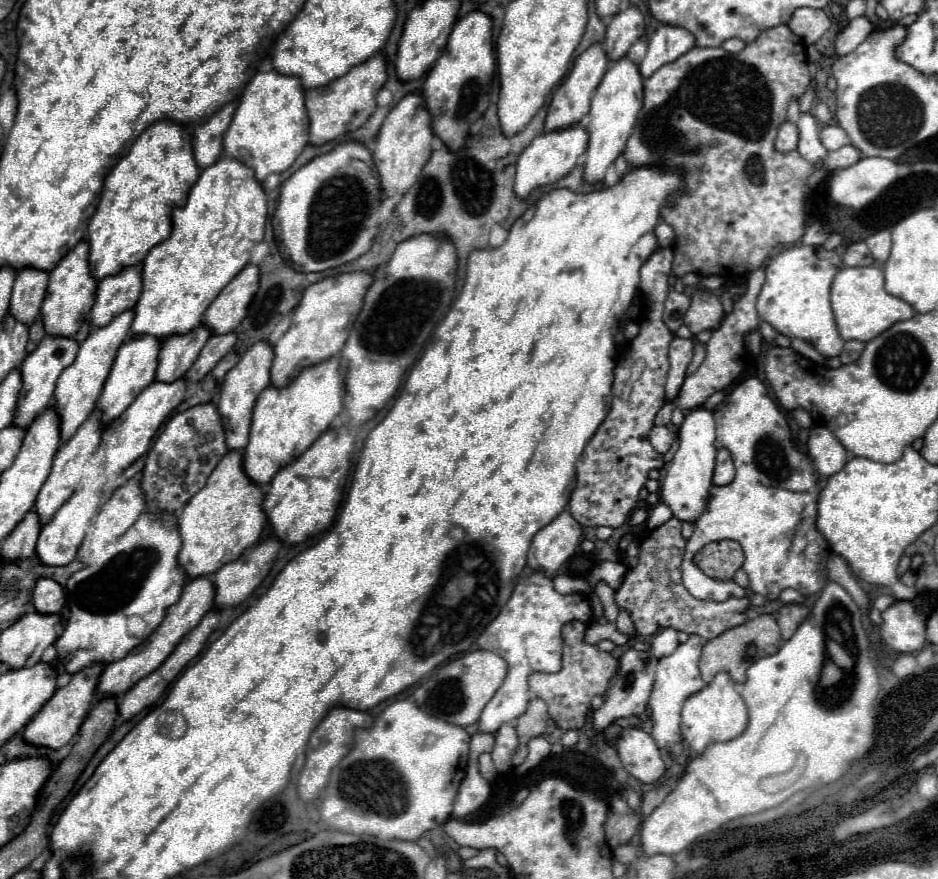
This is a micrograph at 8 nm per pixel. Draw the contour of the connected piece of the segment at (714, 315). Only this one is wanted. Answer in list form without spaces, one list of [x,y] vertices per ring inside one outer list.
[[[697,288],[691,294],[691,306],[689,306],[687,314],[685,314],[685,326],[693,334],[699,334],[701,330],[717,328],[721,318],[723,318],[723,306],[717,300],[717,296],[713,296],[707,290]]]

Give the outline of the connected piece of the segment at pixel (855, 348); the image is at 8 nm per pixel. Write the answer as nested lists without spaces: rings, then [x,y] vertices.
[[[849,340],[849,342],[845,342],[845,348],[843,348],[843,352],[841,352],[841,362],[843,364],[849,364],[849,362],[855,362],[859,356],[861,356],[861,350],[865,348],[865,344],[863,342],[857,342],[857,340]]]

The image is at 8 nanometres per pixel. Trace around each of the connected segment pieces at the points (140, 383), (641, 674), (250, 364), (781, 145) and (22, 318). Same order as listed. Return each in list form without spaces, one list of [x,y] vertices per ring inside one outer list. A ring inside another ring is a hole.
[[[131,338],[129,342],[125,342],[115,358],[115,364],[105,380],[105,386],[101,390],[101,396],[95,404],[97,410],[101,410],[101,424],[109,426],[109,422],[113,422],[113,418],[119,418],[133,402],[133,398],[137,398],[137,394],[149,386],[155,378],[155,370],[157,370],[157,354],[159,354],[161,342],[157,338]]]
[[[629,648],[623,652],[623,656],[619,658],[619,670],[617,670],[619,678],[615,678],[613,686],[609,688],[603,706],[599,710],[595,710],[595,714],[593,714],[593,724],[597,730],[607,728],[617,718],[639,716],[647,710],[647,700],[649,700],[653,680],[655,680],[655,666],[657,666],[657,658],[649,650],[639,652],[635,648]]]
[[[257,342],[243,354],[239,364],[233,370],[229,370],[225,376],[220,389],[217,410],[223,420],[229,450],[241,452],[245,448],[245,442],[249,442],[249,422],[251,422],[251,412],[253,412],[255,400],[261,394],[261,390],[265,390],[271,384],[271,380],[269,380],[271,360],[273,360],[271,346],[267,342]]]
[[[785,120],[779,128],[779,136],[777,136],[777,142],[775,142],[775,148],[779,152],[791,152],[797,148],[797,140],[799,140],[799,132],[797,132],[797,126],[789,120]]]
[[[23,268],[17,272],[13,294],[11,294],[11,306],[9,306],[9,314],[17,322],[23,322],[27,326],[33,324],[45,298],[47,280],[49,280],[49,274],[43,270]]]

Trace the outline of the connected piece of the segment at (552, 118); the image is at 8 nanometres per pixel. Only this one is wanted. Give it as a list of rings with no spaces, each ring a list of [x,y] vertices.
[[[593,44],[589,46],[573,64],[569,76],[561,82],[561,86],[555,90],[549,110],[547,110],[547,118],[545,118],[545,130],[557,130],[557,126],[573,126],[573,122],[581,122],[583,116],[587,116],[589,112],[589,104],[591,104],[591,96],[597,90],[605,70],[609,66],[609,60],[601,48],[601,44]]]

